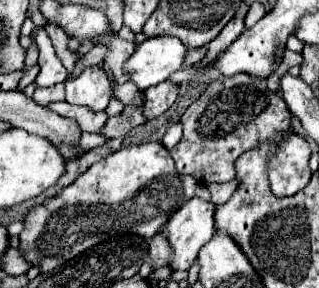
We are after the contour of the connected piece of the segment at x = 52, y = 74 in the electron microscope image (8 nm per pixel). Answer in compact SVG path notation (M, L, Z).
M39 31L37 37L35 37L35 41L39 50L37 64L41 67L35 83L39 87L51 87L51 85L63 83L69 77L69 73L63 67L63 63L59 61L49 35L46 31Z

